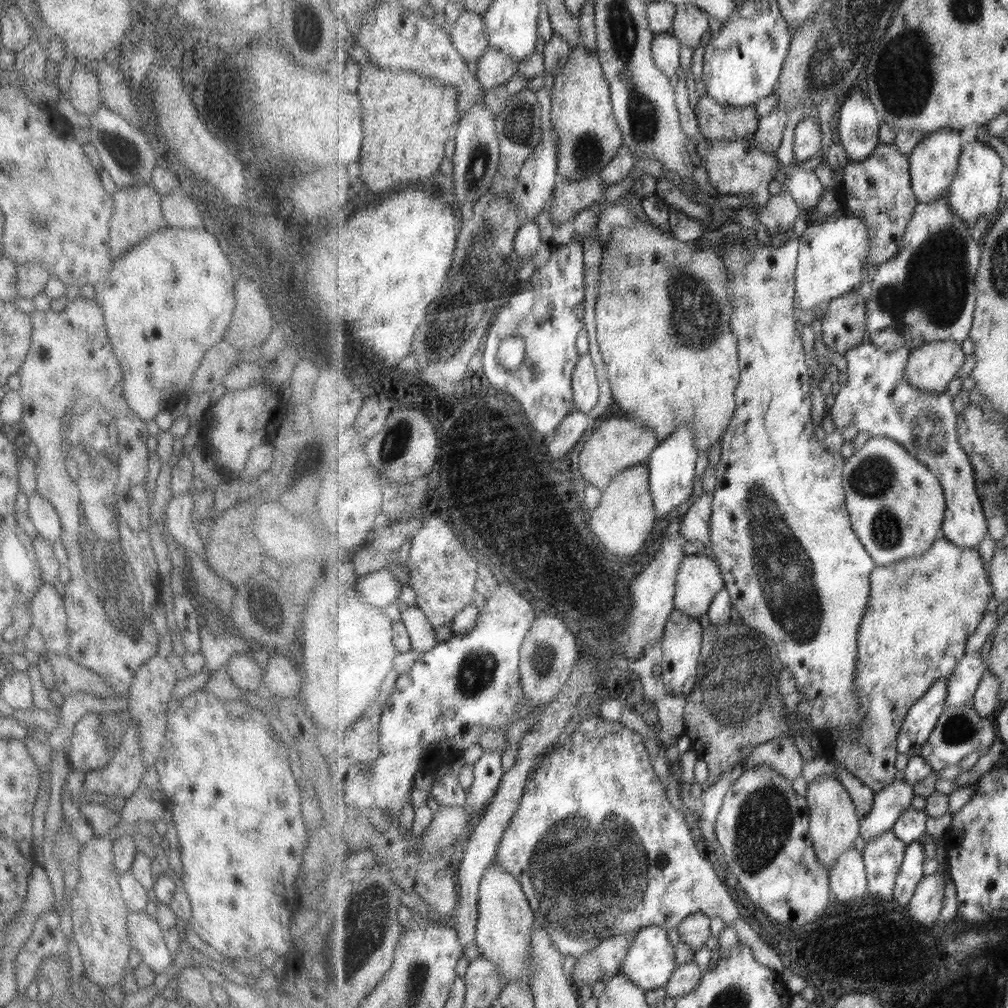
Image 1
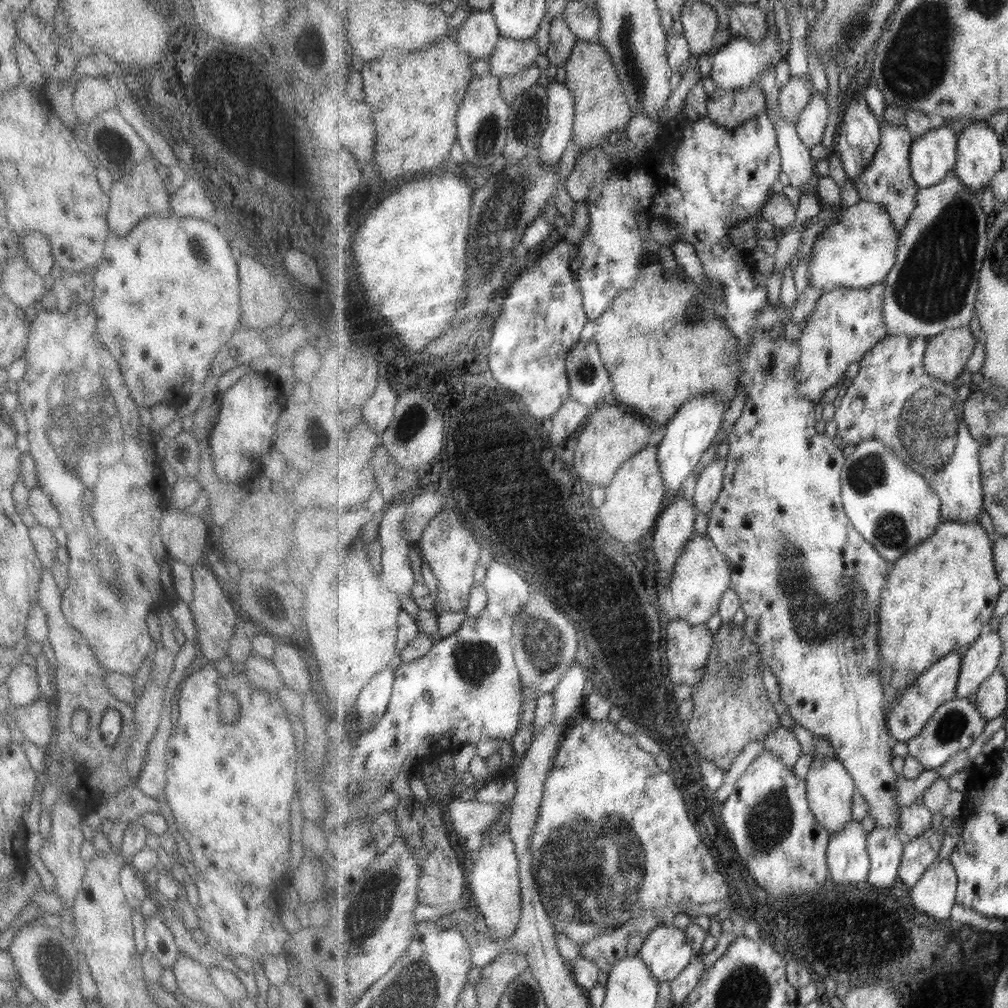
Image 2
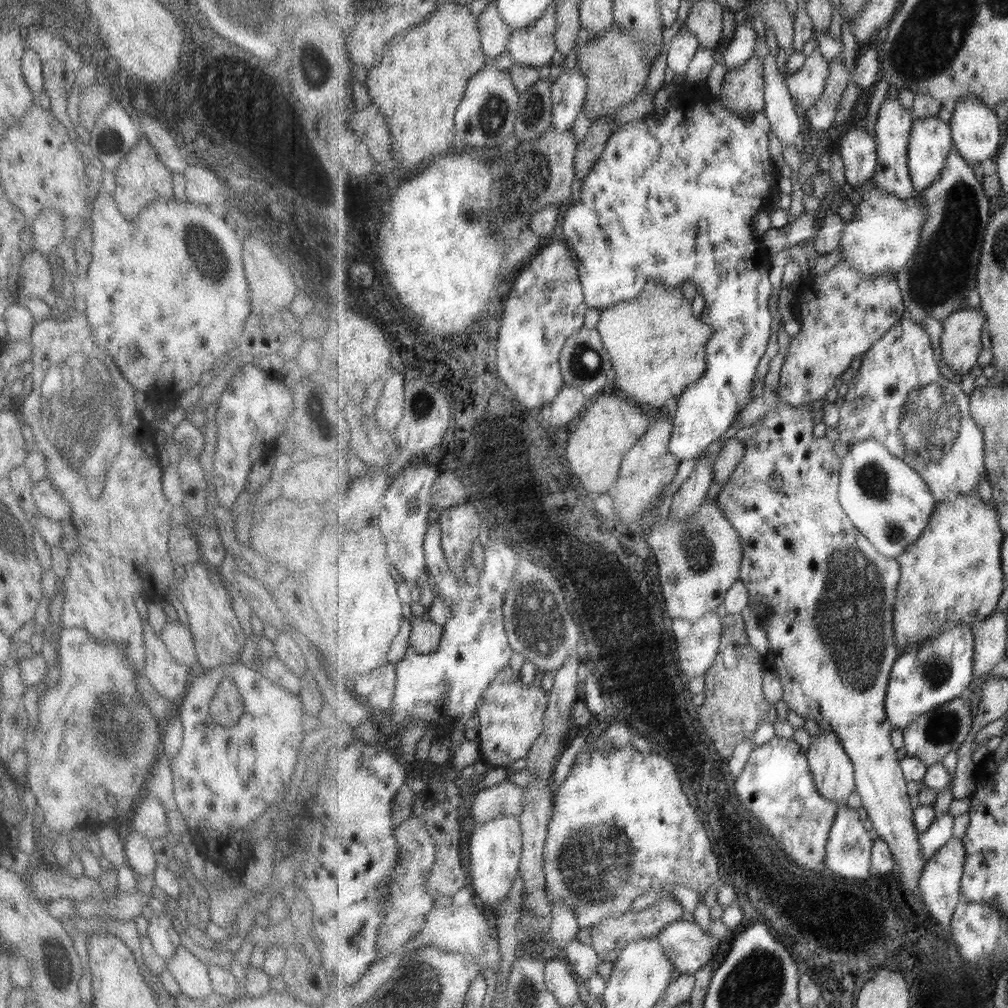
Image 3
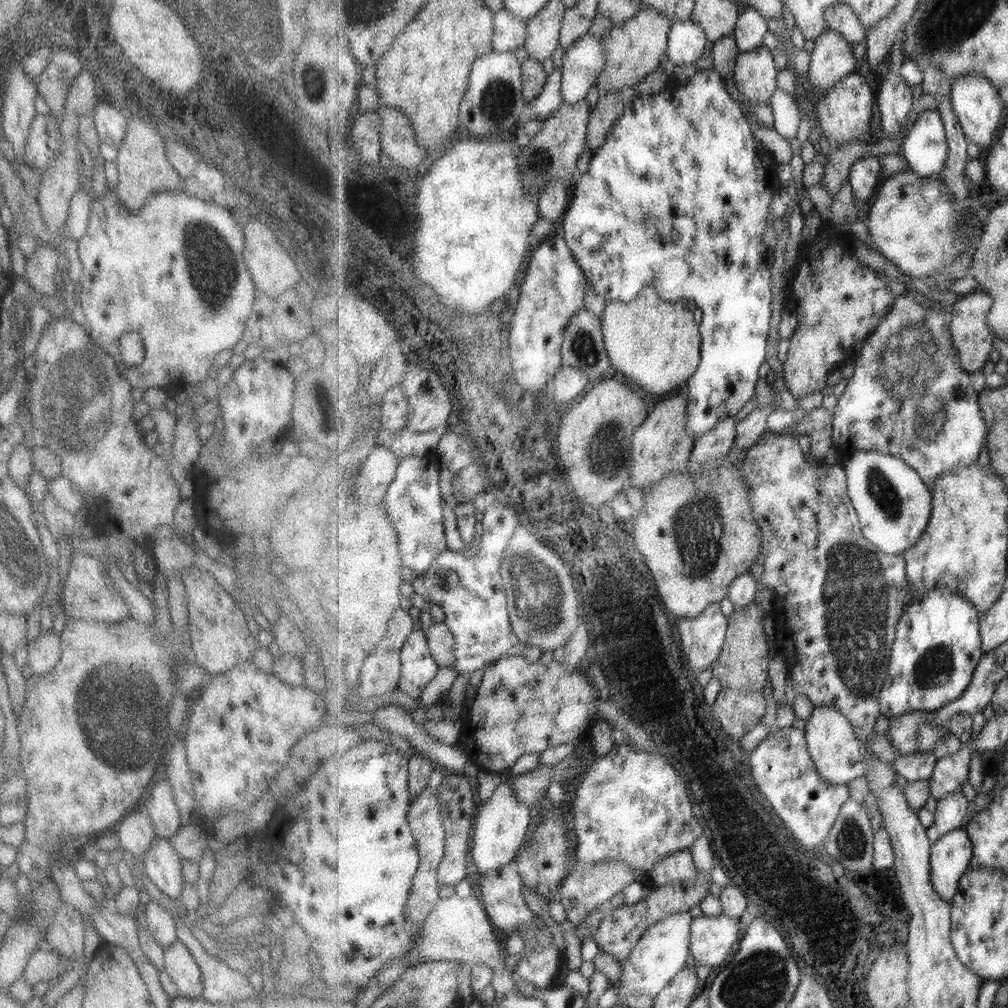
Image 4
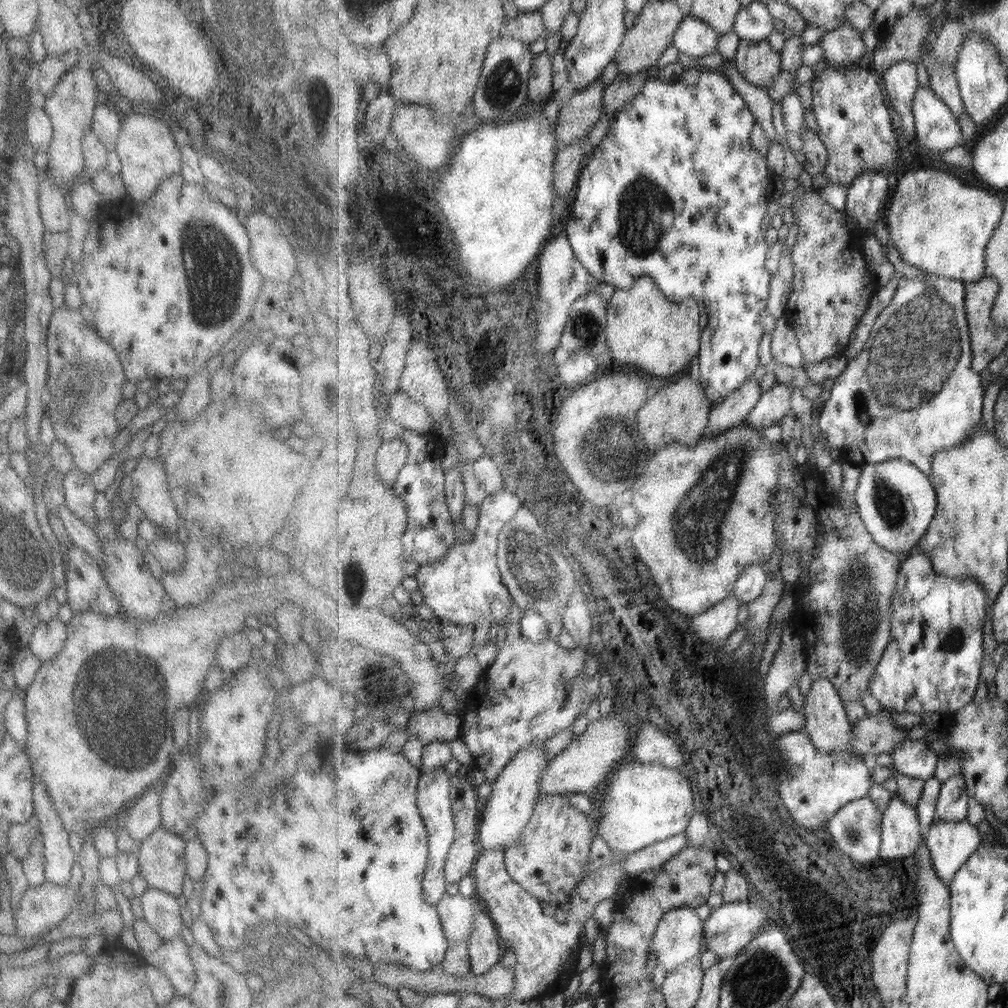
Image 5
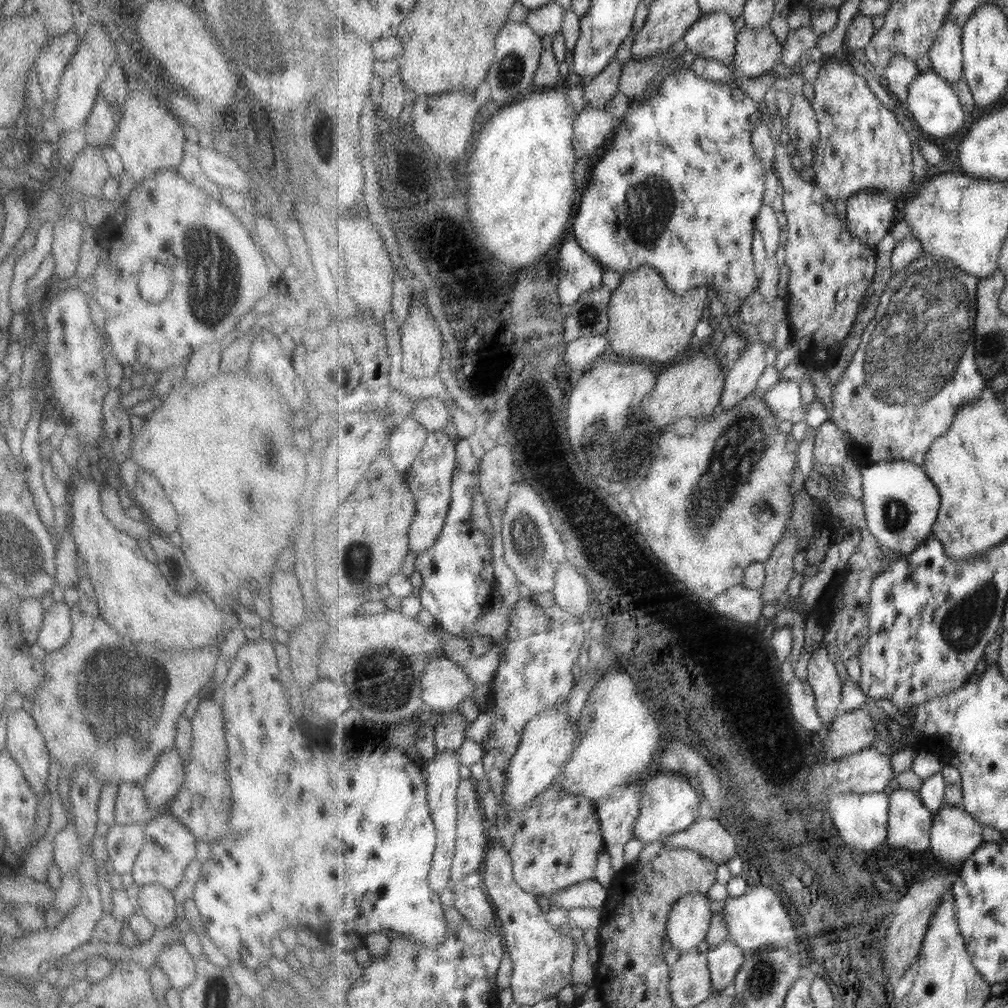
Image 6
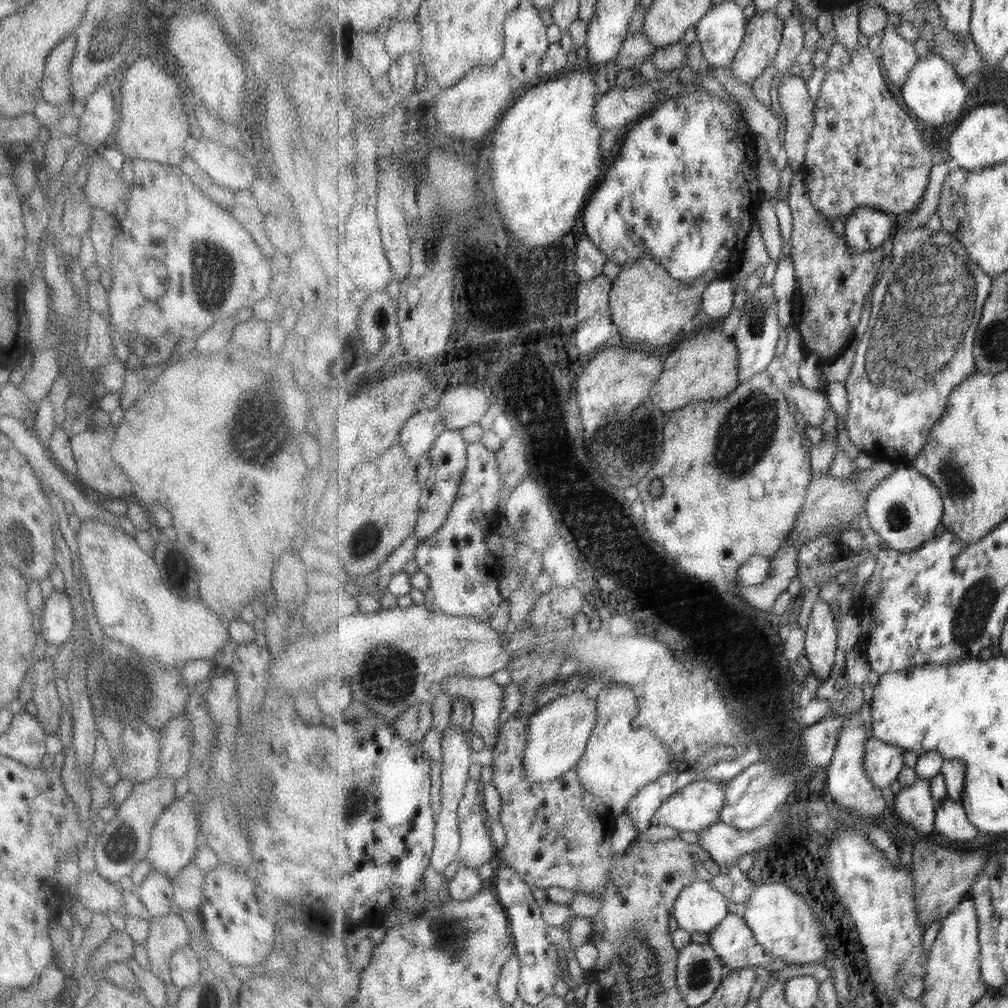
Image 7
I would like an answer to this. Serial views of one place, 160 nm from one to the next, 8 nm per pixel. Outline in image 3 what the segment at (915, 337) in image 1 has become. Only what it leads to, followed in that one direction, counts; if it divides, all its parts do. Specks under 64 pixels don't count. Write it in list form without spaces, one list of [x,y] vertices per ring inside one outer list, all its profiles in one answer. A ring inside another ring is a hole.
[[[957,147],[947,157],[947,167],[939,179],[921,193],[927,206],[927,220],[917,255],[911,260],[915,264],[910,263],[911,268],[907,266],[896,274],[906,303],[905,313],[910,323],[920,326],[929,316],[944,321],[966,307],[969,294],[977,291],[981,246],[991,218],[989,196]]]

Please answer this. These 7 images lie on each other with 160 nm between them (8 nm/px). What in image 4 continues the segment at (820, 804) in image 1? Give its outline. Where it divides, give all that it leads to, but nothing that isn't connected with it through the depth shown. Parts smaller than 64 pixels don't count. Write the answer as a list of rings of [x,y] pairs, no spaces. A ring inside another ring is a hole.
[[[817,707],[806,721],[805,742],[815,761],[815,767],[819,769],[819,776],[829,784],[850,784],[852,780],[866,776],[875,760],[879,762],[869,746],[858,739],[854,728],[854,724],[835,707]]]

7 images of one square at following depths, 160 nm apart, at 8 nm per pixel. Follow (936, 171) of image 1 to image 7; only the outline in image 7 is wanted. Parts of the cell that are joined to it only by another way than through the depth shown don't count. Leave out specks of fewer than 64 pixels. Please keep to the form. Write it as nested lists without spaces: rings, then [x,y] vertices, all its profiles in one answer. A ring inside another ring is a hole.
[[[932,52],[920,57],[911,71],[907,82],[900,87],[904,105],[927,126],[949,126],[957,122],[963,114],[969,90],[963,84],[963,78],[955,72],[950,61]]]

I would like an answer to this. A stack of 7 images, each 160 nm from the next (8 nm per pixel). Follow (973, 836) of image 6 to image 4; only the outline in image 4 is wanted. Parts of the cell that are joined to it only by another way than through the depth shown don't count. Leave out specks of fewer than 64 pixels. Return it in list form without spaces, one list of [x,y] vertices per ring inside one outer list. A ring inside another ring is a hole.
[[[965,828],[955,829],[933,842],[930,877],[943,900],[952,903],[962,876],[970,870],[974,858],[974,841]]]

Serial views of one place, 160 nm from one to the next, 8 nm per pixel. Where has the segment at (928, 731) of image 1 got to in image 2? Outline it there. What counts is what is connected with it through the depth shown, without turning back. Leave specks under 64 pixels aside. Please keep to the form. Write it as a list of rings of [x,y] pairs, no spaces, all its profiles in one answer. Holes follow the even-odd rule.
[[[956,651],[939,660],[939,663],[935,663],[933,667],[925,671],[913,685],[909,685],[895,699],[895,703],[889,707],[889,715],[887,715],[891,736],[894,736],[899,742],[907,743],[913,740],[924,731],[927,723],[933,718],[939,707],[956,699],[963,657],[963,653]]]

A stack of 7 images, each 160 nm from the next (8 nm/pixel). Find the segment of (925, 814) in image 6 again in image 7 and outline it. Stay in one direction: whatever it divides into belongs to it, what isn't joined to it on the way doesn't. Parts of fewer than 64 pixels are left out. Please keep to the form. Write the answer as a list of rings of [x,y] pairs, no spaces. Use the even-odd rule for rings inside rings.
[[[920,778],[913,786],[902,787],[894,797],[896,815],[923,837],[932,836],[936,830],[938,806],[927,778]]]

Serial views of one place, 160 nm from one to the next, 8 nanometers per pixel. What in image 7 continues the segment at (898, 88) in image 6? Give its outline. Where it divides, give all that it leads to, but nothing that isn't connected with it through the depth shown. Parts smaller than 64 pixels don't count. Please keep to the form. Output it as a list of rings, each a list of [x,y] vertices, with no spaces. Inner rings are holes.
[[[895,25],[885,28],[878,53],[889,80],[899,87],[907,82],[911,71],[920,59],[915,52],[913,41],[902,38]]]

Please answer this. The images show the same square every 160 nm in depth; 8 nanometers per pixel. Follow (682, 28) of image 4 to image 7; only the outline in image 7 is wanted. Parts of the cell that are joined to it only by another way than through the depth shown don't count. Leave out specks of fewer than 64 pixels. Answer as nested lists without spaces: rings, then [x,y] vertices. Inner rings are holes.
[[[735,1],[716,4],[695,27],[703,63],[730,68],[746,38],[749,19]]]

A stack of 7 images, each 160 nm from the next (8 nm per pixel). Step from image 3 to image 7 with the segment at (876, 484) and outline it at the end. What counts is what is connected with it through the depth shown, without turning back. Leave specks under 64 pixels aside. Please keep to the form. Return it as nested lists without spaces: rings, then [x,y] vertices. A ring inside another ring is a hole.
[[[908,463],[895,464],[895,470],[869,492],[866,500],[871,528],[889,548],[906,553],[917,550],[938,535],[944,511],[942,492],[937,485]]]

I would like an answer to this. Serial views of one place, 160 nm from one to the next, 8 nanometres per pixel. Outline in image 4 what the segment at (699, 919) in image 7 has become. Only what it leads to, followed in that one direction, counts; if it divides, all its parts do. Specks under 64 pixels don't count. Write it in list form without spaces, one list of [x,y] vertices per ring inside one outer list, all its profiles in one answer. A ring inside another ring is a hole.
[[[691,912],[673,914],[649,927],[646,934],[631,951],[630,958],[621,964],[622,975],[617,979],[620,1002],[626,1002],[631,994],[641,997],[650,995],[653,999],[685,968],[690,953]]]

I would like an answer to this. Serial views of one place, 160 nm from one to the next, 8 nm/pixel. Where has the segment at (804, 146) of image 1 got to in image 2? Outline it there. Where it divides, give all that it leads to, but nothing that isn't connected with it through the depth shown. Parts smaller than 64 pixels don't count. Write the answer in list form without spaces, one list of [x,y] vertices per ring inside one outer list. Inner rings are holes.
[[[815,93],[796,122],[799,137],[809,149],[818,146],[820,141],[823,140],[823,134],[825,134],[825,120],[829,116],[825,95]]]

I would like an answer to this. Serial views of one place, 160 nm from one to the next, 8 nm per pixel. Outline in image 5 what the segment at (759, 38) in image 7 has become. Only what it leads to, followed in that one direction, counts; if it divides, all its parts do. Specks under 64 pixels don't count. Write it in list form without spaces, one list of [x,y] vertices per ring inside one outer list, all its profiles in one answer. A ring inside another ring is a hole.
[[[767,39],[761,42],[751,42],[749,40],[742,40],[737,47],[734,60],[739,72],[743,75],[745,80],[748,80],[755,87],[768,89],[773,80],[779,76],[782,69],[782,53],[771,47]]]

